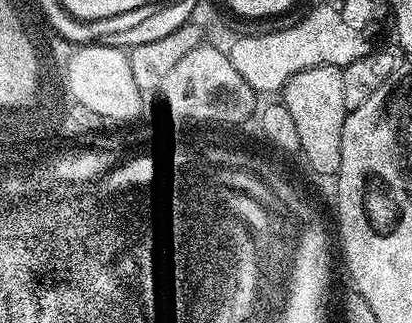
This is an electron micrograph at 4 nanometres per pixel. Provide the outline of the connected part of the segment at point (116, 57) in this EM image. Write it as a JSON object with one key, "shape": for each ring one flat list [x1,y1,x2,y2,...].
{"shape":[[122,46,86,48,75,56,71,63,71,84,73,97,99,113,104,121,112,119,115,123,131,123,143,111,144,92,139,90,137,81,133,81,133,69,128,52]]}

